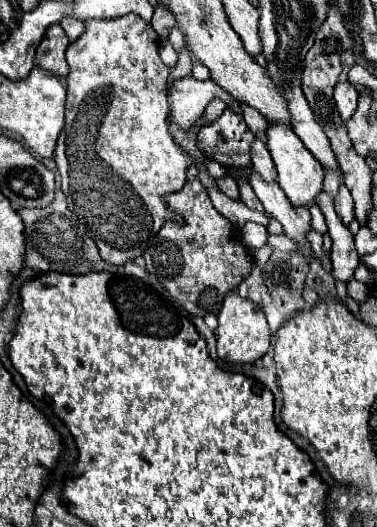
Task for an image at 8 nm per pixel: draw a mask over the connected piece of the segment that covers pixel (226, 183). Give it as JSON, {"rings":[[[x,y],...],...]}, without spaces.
{"rings":[[[223,176],[223,178],[219,178],[219,180],[215,180],[215,184],[217,184],[217,188],[223,192],[223,194],[227,194],[229,198],[239,198],[239,188],[237,188],[237,182],[235,182],[235,178],[233,176]]]}

